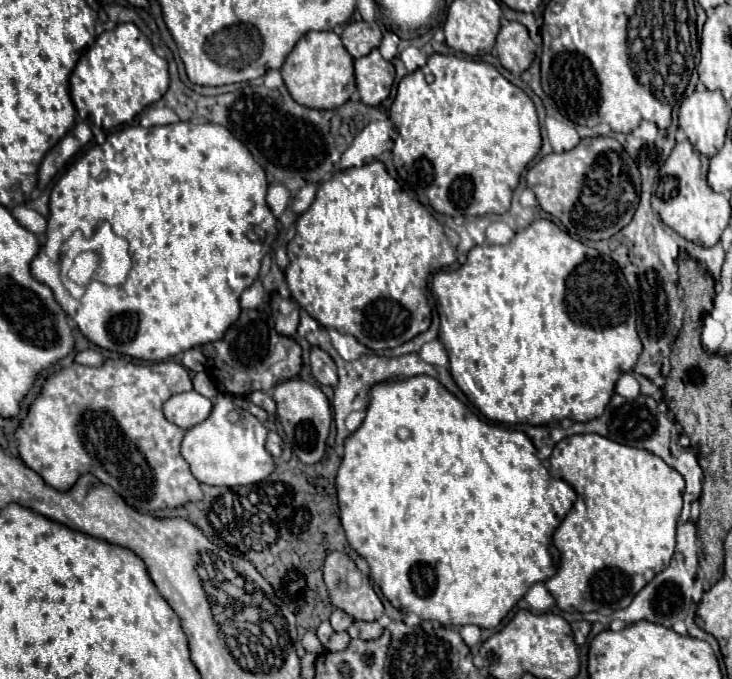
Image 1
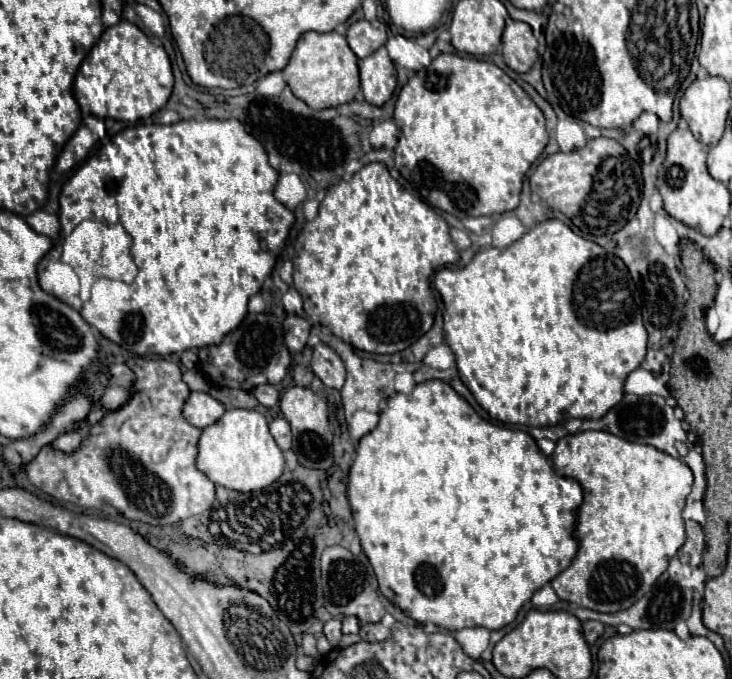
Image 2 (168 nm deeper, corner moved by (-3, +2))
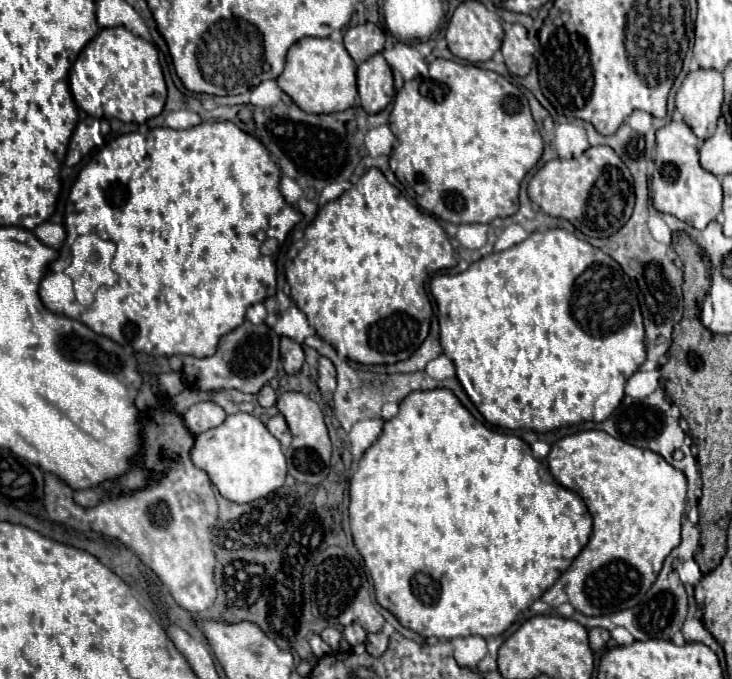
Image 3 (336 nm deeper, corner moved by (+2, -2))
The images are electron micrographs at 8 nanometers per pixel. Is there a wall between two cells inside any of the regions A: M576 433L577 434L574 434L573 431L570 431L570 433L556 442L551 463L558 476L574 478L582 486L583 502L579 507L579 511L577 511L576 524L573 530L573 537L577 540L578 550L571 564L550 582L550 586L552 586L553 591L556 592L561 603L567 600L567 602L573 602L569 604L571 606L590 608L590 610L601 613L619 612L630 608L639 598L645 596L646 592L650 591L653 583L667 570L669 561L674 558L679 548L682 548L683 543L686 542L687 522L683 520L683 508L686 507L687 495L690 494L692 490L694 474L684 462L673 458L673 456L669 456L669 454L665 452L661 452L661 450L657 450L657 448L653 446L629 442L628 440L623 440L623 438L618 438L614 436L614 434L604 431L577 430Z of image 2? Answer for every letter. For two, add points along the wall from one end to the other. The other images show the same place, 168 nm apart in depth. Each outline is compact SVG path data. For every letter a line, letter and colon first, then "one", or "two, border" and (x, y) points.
A: one

